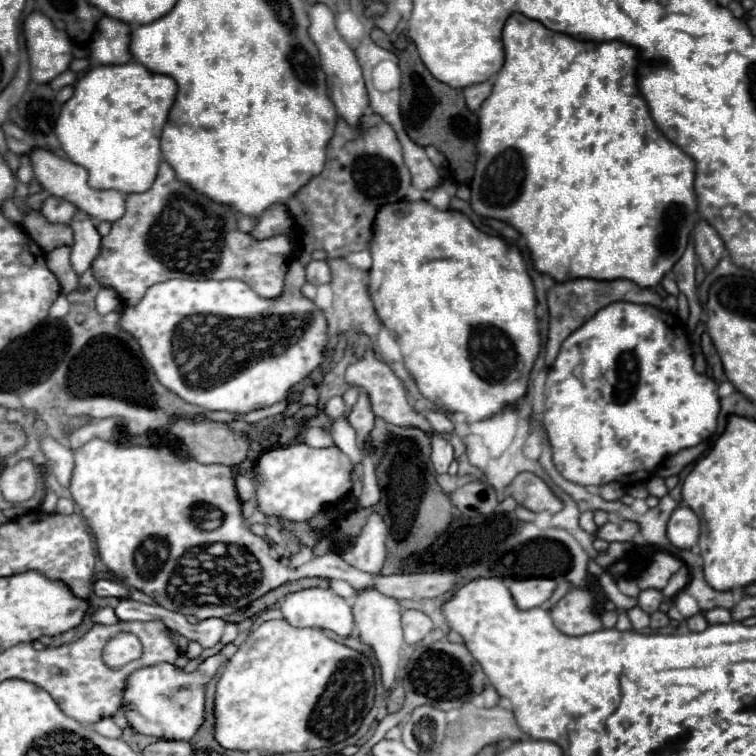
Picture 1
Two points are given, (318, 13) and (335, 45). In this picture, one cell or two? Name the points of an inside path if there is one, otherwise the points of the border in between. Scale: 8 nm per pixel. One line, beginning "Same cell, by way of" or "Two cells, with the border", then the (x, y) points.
Same cell, by way of (330, 29)

